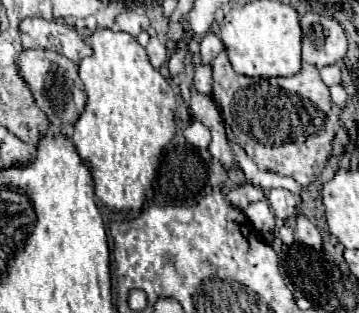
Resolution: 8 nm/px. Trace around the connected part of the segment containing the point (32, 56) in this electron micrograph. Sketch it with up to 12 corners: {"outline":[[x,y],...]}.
{"outline":[[22,49],[18,73],[36,105],[70,129],[86,103],[78,65]]}

